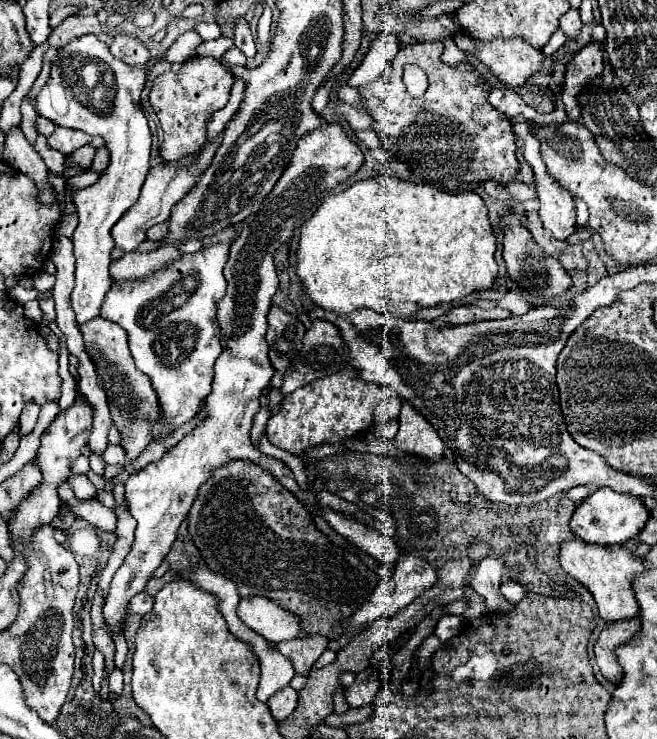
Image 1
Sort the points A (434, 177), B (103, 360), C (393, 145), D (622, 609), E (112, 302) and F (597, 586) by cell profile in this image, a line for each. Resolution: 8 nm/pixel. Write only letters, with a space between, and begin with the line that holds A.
A C
B
D F
E

